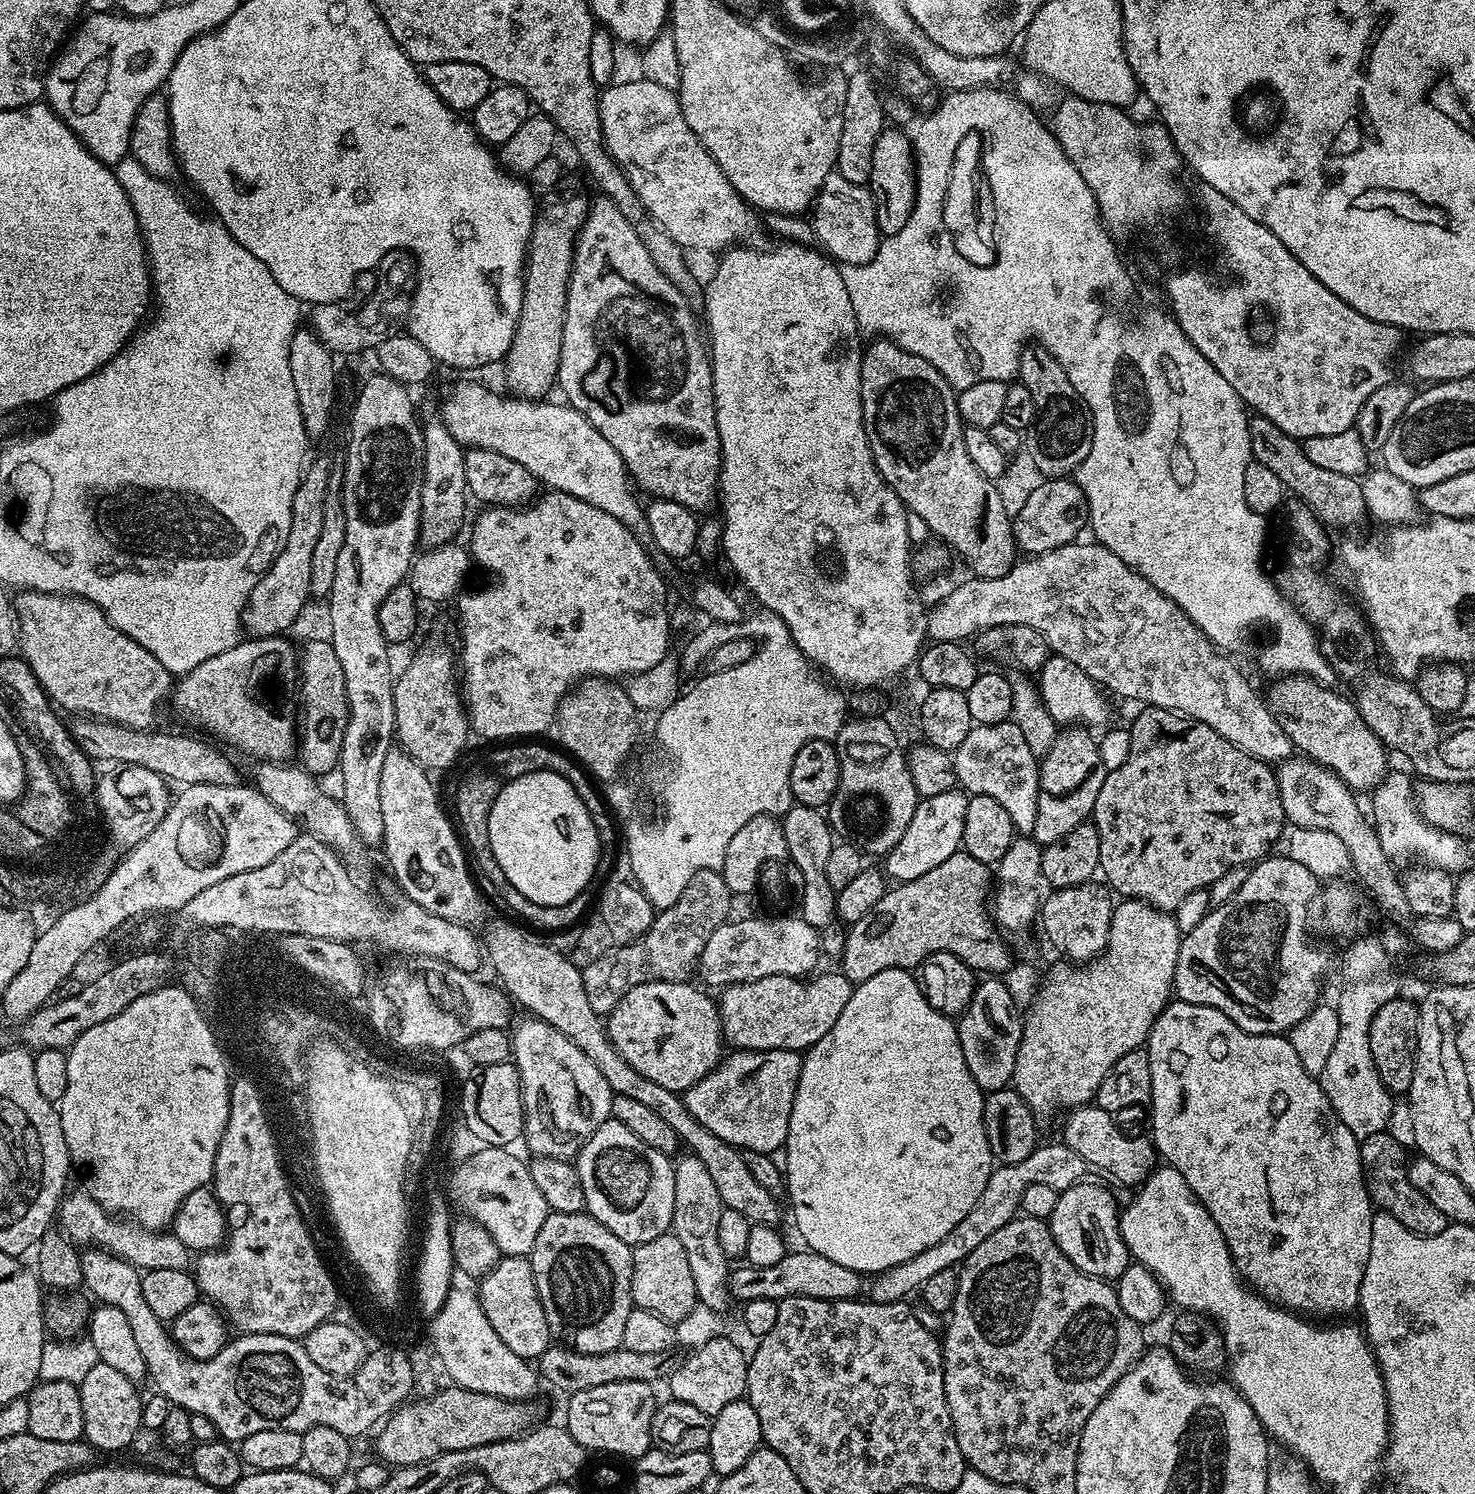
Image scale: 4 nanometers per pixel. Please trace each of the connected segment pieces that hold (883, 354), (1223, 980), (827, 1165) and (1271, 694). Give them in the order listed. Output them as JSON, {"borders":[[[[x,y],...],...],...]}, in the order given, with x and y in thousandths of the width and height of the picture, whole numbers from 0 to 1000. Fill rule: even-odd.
{"borders":[[[[594,226],[591,230],[591,231],[589,233],[588,231],[585,234],[583,240],[583,266],[584,266],[584,277],[586,278],[586,284],[587,285],[587,293],[590,296],[591,308],[594,310],[594,313],[598,317],[598,320],[601,323],[605,326],[606,331],[609,331],[609,333],[613,337],[614,341],[618,345],[625,347],[625,349],[628,349],[630,357],[633,359],[638,359],[638,360],[635,360],[639,362],[647,371],[649,369],[654,374],[654,378],[659,382],[657,384],[660,386],[665,388],[679,387],[679,384],[684,383],[686,378],[689,377],[690,375],[689,361],[686,357],[686,346],[683,345],[681,339],[679,339],[679,334],[677,333],[676,325],[671,320],[668,320],[668,317],[664,316],[660,313],[660,309],[658,309],[658,306],[655,305],[655,296],[654,295],[654,287],[655,284],[651,280],[651,275],[648,271],[649,260],[643,257],[641,253],[639,253],[637,248],[633,245],[631,245],[631,242],[628,242],[628,240],[622,240],[622,237],[617,237],[617,234],[612,234],[605,228]]],[[[873,572],[865,572],[848,579],[839,598],[831,605],[824,606],[822,610],[802,624],[795,658],[797,669],[828,676],[842,689],[856,693],[873,692],[890,677],[896,671],[895,658],[900,651],[900,639],[887,630],[887,607],[892,600],[893,602],[894,587]]],[[[604,648],[598,649],[598,652],[593,652],[593,655],[587,655],[587,657],[580,659],[576,665],[576,671],[574,671],[574,676],[568,681],[568,684],[563,687],[563,689],[542,710],[542,721],[541,730],[538,732],[538,740],[536,743],[536,756],[533,766],[533,799],[537,805],[537,814],[540,816],[540,822],[550,837],[563,842],[563,845],[568,845],[568,847],[574,847],[584,853],[596,853],[601,849],[609,847],[612,845],[617,845],[620,839],[625,839],[633,831],[639,831],[658,810],[660,810],[660,805],[666,797],[668,797],[668,791],[674,781],[673,770],[668,764],[667,756],[667,735],[668,732],[660,724],[660,719],[658,719],[658,714],[655,714],[655,708],[652,705],[651,689],[649,683],[645,680],[639,680],[626,667],[624,657],[615,648]]],[[[873,451],[866,454],[868,455],[866,458],[860,459],[860,466],[858,463],[860,474],[863,479],[867,481],[871,491],[875,494],[876,500],[879,504],[883,505],[887,509],[902,515],[917,530],[920,531],[929,531],[937,523],[942,515],[942,501],[939,501],[938,497],[933,493],[932,489],[929,489],[929,486],[926,486],[923,478],[919,475],[919,471],[915,467],[913,469],[913,467],[902,463],[899,459],[894,458],[892,454],[893,453],[889,451]]]]}

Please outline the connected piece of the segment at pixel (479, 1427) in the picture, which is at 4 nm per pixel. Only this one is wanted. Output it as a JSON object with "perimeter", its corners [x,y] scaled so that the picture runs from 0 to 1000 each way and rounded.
{"perimeter":[[[303,928],[299,932],[294,932],[291,937],[280,936],[279,938],[275,939],[260,951],[259,955],[254,959],[254,961],[256,961],[255,972],[258,974],[256,975],[260,979],[268,983],[281,981],[289,979],[292,976],[297,976],[297,973],[300,972],[319,971],[321,968],[329,968],[332,965],[346,964],[348,961],[353,961],[356,958],[356,940],[355,939],[345,938],[337,934],[316,930],[315,929]]]}

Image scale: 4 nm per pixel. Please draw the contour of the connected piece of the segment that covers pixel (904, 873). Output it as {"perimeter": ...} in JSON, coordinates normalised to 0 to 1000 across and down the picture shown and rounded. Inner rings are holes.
{"perimeter":[[[651,529],[624,535],[620,542],[620,548],[617,548],[617,553],[614,553],[614,558],[612,558],[609,566],[599,574],[599,583],[607,590],[619,589],[625,588],[625,585],[645,574],[653,566],[656,539],[656,533]]]}

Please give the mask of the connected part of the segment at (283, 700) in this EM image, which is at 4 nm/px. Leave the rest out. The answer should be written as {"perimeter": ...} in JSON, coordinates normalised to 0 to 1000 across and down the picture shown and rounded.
{"perimeter":[[[192,425],[168,427],[156,435],[137,443],[137,446],[121,453],[115,471],[129,484],[136,484],[137,487],[142,487],[148,495],[158,498],[161,503],[174,506],[174,509],[197,509],[202,503],[202,474],[199,471],[202,463],[202,434],[194,428]]]}

